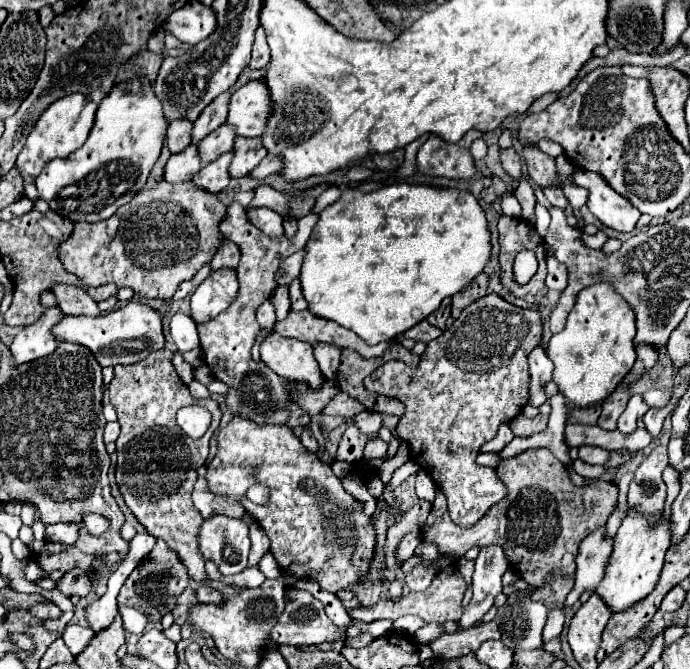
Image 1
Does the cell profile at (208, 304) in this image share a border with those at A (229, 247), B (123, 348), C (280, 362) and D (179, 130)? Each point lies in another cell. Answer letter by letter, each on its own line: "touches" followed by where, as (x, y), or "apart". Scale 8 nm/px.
A: touches (223, 269)
B: apart
C: apart
D: apart

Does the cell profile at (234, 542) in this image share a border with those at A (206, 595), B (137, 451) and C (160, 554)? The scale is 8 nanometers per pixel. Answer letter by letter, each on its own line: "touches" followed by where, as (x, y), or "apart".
A: apart
B: touches (198, 543)
C: apart

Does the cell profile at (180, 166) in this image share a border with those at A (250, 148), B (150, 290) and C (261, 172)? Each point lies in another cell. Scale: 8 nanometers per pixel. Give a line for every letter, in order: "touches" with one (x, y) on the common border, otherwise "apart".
A: apart
B: touches (176, 183)
C: apart

